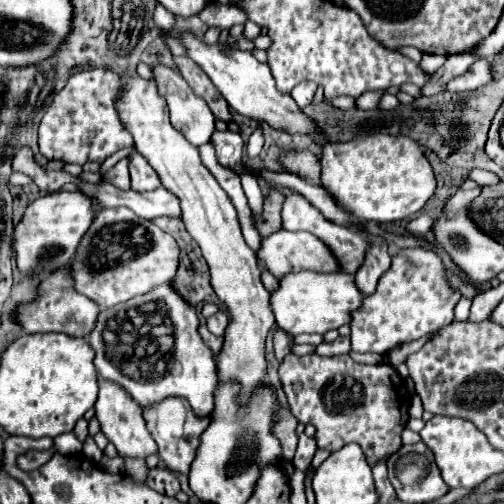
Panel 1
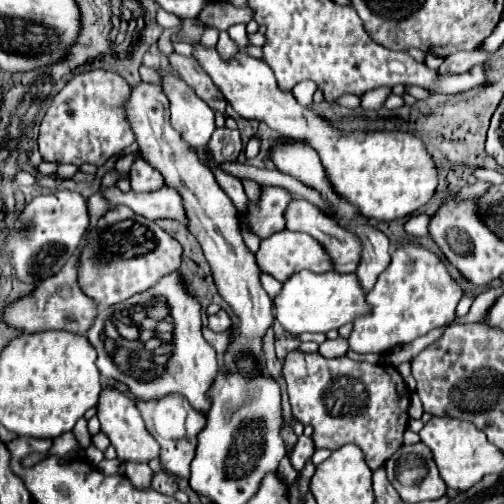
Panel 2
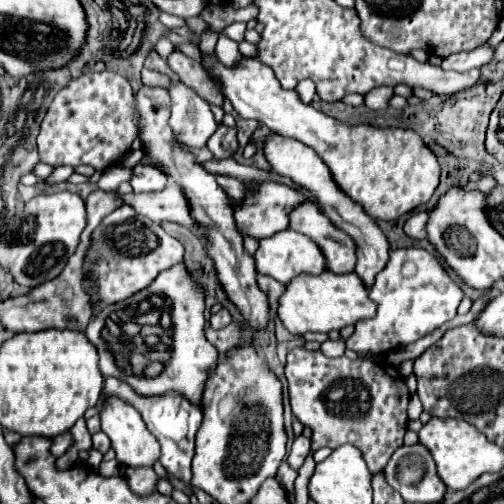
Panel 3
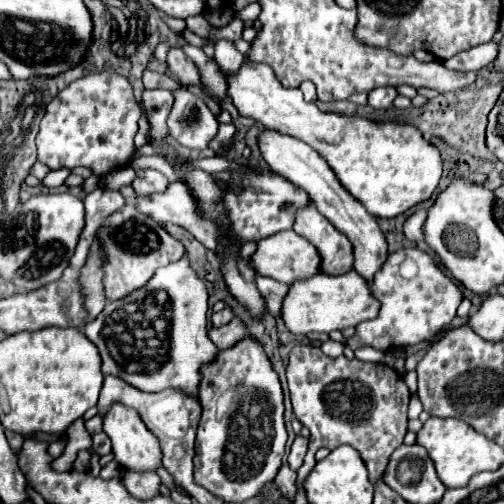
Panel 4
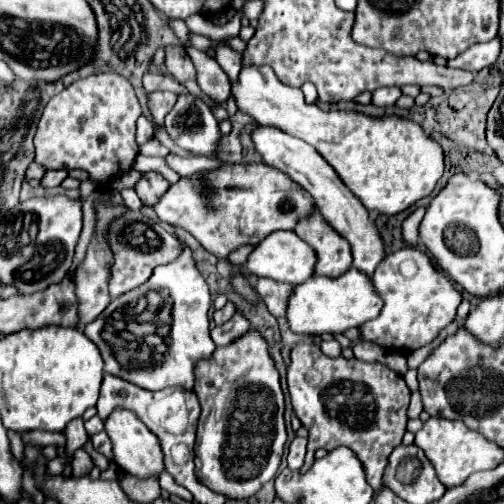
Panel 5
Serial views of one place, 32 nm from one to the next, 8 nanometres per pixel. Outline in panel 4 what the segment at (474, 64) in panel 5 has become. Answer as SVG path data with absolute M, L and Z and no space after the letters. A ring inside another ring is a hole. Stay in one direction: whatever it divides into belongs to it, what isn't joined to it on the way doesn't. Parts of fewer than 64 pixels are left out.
M488 42L488 44L478 44L470 50L464 50L460 52L458 56L450 58L444 62L446 68L452 68L452 70L462 70L462 72L468 72L468 70L482 70L484 66L492 64L498 56L498 44L496 42Z

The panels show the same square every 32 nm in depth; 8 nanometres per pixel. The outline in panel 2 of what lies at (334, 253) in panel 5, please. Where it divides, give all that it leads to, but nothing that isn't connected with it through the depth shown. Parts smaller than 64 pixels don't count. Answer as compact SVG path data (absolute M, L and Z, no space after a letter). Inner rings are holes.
M296 198L286 208L286 228L296 232L306 232L314 240L324 244L328 256L332 256L332 266L336 272L354 272L360 260L360 242L352 232L334 224L324 212L320 212L308 200Z

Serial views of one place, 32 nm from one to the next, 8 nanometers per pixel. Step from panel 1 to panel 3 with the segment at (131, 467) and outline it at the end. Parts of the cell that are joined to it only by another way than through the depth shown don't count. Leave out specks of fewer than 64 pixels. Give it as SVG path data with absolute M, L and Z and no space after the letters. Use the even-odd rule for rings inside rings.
M126 468L128 486L140 496L148 496L158 486L158 474L152 468Z

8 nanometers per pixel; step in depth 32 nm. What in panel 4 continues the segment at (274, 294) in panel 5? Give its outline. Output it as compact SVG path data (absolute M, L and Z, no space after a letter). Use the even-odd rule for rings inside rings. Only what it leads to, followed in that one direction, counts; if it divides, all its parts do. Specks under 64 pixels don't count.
M256 276L256 286L262 298L265 299L267 311L274 314L275 318L280 317L282 302L288 293L288 286L272 278L262 278L262 276Z

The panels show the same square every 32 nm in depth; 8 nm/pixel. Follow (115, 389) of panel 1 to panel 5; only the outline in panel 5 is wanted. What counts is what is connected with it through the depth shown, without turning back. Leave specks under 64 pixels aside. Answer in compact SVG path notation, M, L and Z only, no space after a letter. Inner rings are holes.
M116 408L116 410L110 414L110 418L104 422L104 428L106 428L106 434L108 434L110 440L112 440L112 446L114 446L114 460L116 460L116 464L118 464L126 474L136 476L136 478L140 478L140 480L160 478L160 474L162 474L166 468L164 468L164 456L162 456L158 438L156 438L144 424L140 424L140 420L136 418L136 414L132 414L130 410Z

